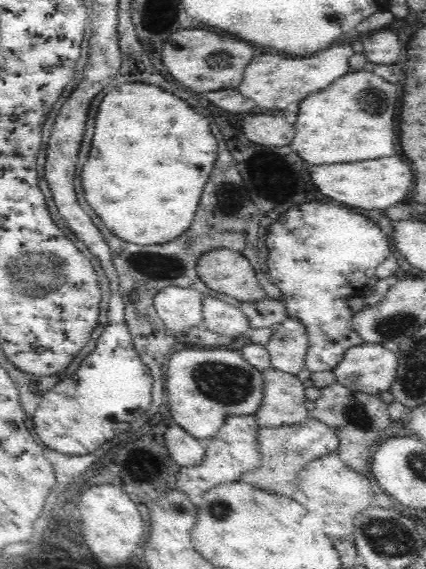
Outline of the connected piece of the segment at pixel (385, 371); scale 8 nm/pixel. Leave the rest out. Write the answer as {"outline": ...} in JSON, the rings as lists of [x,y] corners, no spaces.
{"outline":[[[381,344],[355,345],[333,367],[336,381],[367,394],[389,391],[395,381],[397,354]]]}

